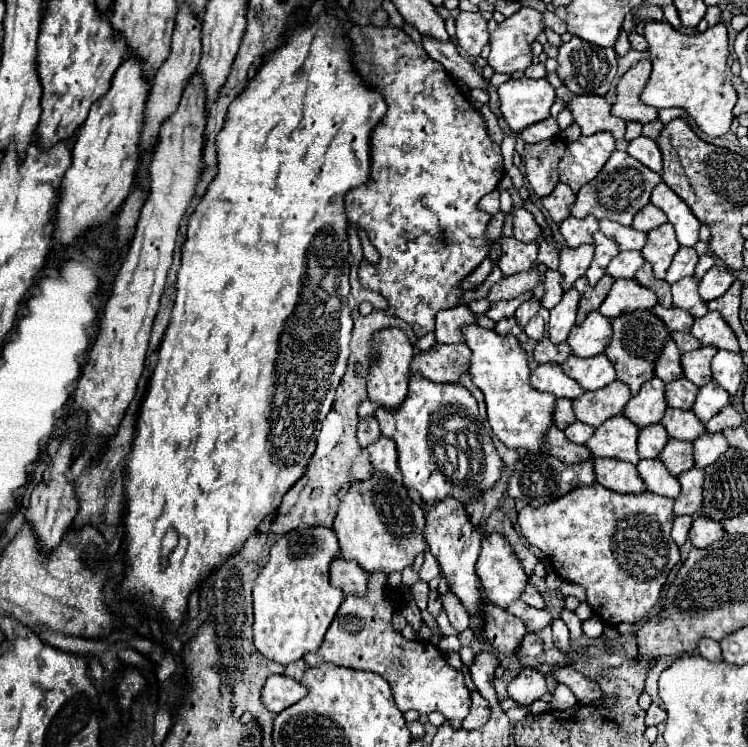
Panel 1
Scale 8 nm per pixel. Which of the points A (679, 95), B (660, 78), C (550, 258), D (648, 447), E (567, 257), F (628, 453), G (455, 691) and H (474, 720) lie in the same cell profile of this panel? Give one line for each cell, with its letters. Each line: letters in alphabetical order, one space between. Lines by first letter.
A B
C
D
E
F
G
H

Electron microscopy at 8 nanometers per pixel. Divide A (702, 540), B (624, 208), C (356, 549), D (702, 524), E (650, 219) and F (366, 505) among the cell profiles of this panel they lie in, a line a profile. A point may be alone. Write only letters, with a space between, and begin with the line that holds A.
A D
B
C F
E

